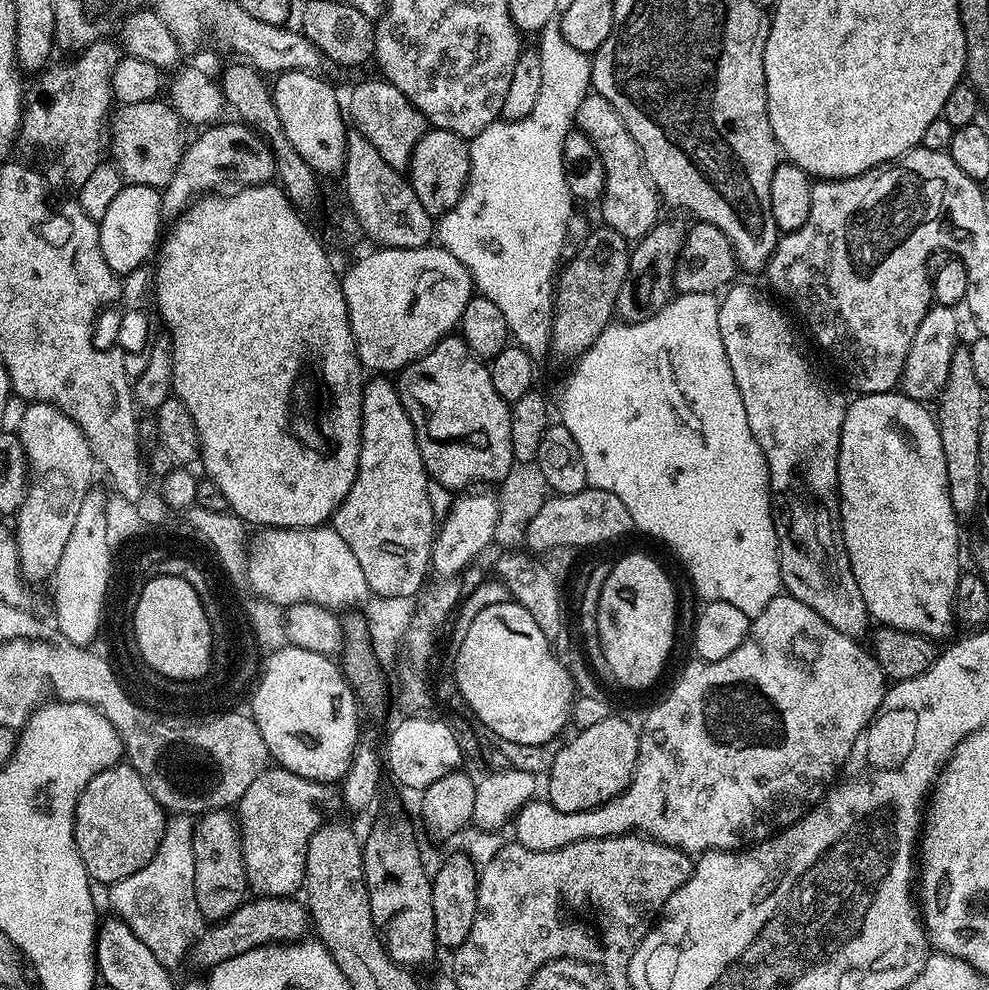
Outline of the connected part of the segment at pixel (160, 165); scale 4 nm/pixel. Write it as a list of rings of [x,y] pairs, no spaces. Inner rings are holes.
[[[163,99],[125,104],[110,120],[110,156],[128,184],[145,184],[163,190],[174,178],[186,147],[185,121]],[[117,115],[117,116],[116,116]]]

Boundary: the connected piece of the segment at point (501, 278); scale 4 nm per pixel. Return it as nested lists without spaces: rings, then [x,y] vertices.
[[[551,22],[543,28],[542,35],[539,37],[540,46],[538,53],[541,60],[542,68],[542,86],[538,93],[538,100],[534,104],[528,117],[524,117],[516,123],[497,122],[486,126],[476,136],[471,137],[468,153],[470,154],[470,174],[468,175],[468,184],[464,187],[464,193],[459,202],[453,206],[445,216],[439,217],[438,220],[438,244],[439,247],[445,248],[450,254],[454,254],[468,268],[468,273],[472,275],[472,283],[475,291],[479,295],[490,298],[498,310],[502,310],[502,315],[506,317],[506,326],[508,327],[511,339],[521,348],[525,348],[534,358],[539,357],[540,340],[548,342],[552,334],[552,317],[553,317],[553,299],[554,299],[554,277],[558,272],[556,259],[561,259],[564,251],[564,241],[566,236],[567,219],[570,218],[574,211],[574,201],[570,190],[566,186],[566,174],[564,173],[564,159],[562,158],[562,142],[568,132],[573,131],[576,111],[578,106],[590,94],[590,85],[592,83],[592,61],[589,53],[574,50],[560,33],[560,25]]]

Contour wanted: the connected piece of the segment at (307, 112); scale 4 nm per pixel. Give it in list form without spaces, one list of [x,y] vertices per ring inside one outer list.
[[[306,71],[282,72],[275,77],[271,89],[278,118],[282,118],[282,130],[292,143],[292,148],[302,154],[302,158],[317,174],[327,178],[335,172],[336,175],[343,173],[350,128],[346,123],[341,97],[340,100],[336,97],[335,90],[323,78],[323,75]]]

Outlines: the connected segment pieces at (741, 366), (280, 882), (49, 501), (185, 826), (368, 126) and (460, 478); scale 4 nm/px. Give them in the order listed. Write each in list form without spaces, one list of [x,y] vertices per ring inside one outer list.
[[[733,283],[719,297],[718,334],[722,334],[722,346],[726,346],[730,370],[734,370],[734,382],[738,382],[742,406],[746,406],[746,422],[750,422],[750,434],[754,434],[766,458],[772,519],[776,521],[780,555],[780,583],[787,595],[798,598],[798,602],[806,602],[806,606],[830,622],[834,630],[853,638],[867,637],[870,632],[868,607],[862,598],[862,590],[858,590],[858,582],[854,582],[850,558],[846,554],[840,529],[838,454],[842,422],[849,401],[844,400],[843,394],[812,365],[791,322],[775,304],[777,301],[763,287],[760,289],[752,284],[740,283]]]
[[[279,766],[265,768],[262,774],[258,774],[258,778],[254,778],[254,782],[250,782],[250,790],[246,790],[246,794],[242,794],[238,805],[238,823],[240,825],[240,849],[244,855],[244,868],[248,871],[248,883],[253,893],[261,896],[292,898],[303,889],[306,850],[310,838],[320,829],[322,823],[320,799],[323,798],[324,792],[325,789],[315,780],[302,778]]]
[[[32,402],[25,408],[28,409],[20,416],[18,435],[23,448],[23,459],[26,461],[26,468],[30,473],[30,483],[23,500],[20,501],[20,508],[14,513],[16,557],[20,559],[20,573],[25,581],[51,581],[58,570],[58,562],[62,562],[62,550],[66,550],[66,542],[70,539],[70,530],[74,530],[74,518],[78,518],[78,510],[93,487],[92,464],[94,468],[94,457],[92,448],[82,430],[55,404]]]
[[[188,814],[167,817],[162,842],[142,870],[122,878],[107,889],[108,900],[117,917],[146,942],[146,946],[166,966],[173,966],[187,957],[189,948],[201,935],[206,921],[200,915],[198,898],[194,894],[194,820]]]
[[[383,78],[364,80],[353,86],[348,100],[346,96],[346,112],[355,131],[370,138],[374,150],[378,150],[378,154],[382,154],[390,166],[407,169],[412,161],[414,146],[426,131],[426,121],[424,115],[408,101],[406,94],[398,90],[398,86]]]
[[[449,334],[441,338],[425,356],[418,357],[413,364],[400,369],[395,386],[402,406],[414,426],[424,469],[434,477],[435,483],[437,480],[444,488],[468,490],[473,486],[492,486],[488,484],[495,485],[508,477],[509,470],[514,467],[510,446],[512,409],[500,397],[498,390],[494,390],[488,364],[468,349],[463,336]]]

